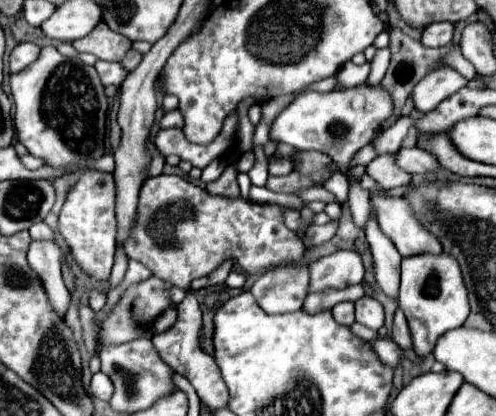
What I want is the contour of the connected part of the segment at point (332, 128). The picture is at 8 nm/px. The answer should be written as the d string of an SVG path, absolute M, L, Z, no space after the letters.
M357 85L345 91L331 91L331 93L315 93L315 91L307 91L297 95L271 123L269 127L269 137L277 143L287 143L291 147L295 147L297 151L321 151L327 153L333 163L339 167L339 173L343 173L349 181L349 209L353 215L353 223L355 227L359 227L361 231L365 231L367 221L371 217L371 191L363 189L359 185L359 179L351 177L349 161L353 159L353 155L369 143L369 139L375 135L375 129L379 129L383 125L383 121L389 119L391 113L391 101L389 97L385 97L385 93L381 93L381 89L377 87L369 87L369 85Z

